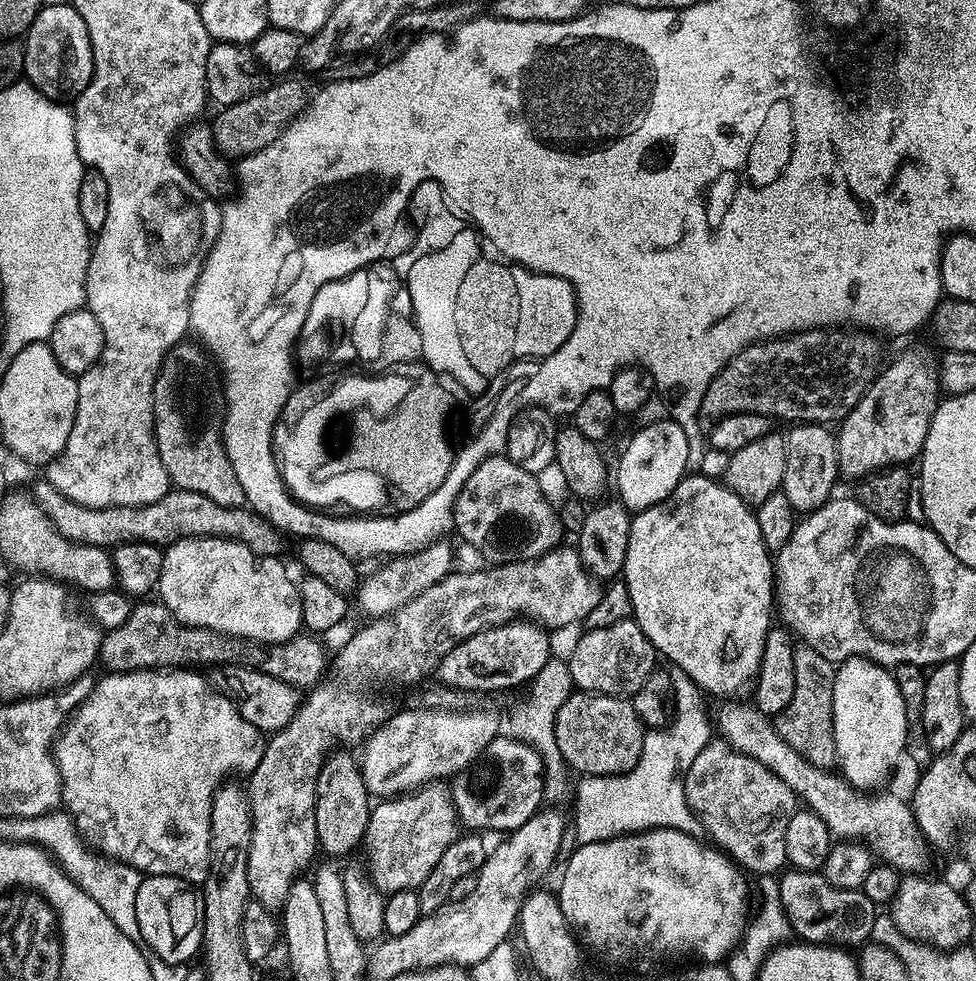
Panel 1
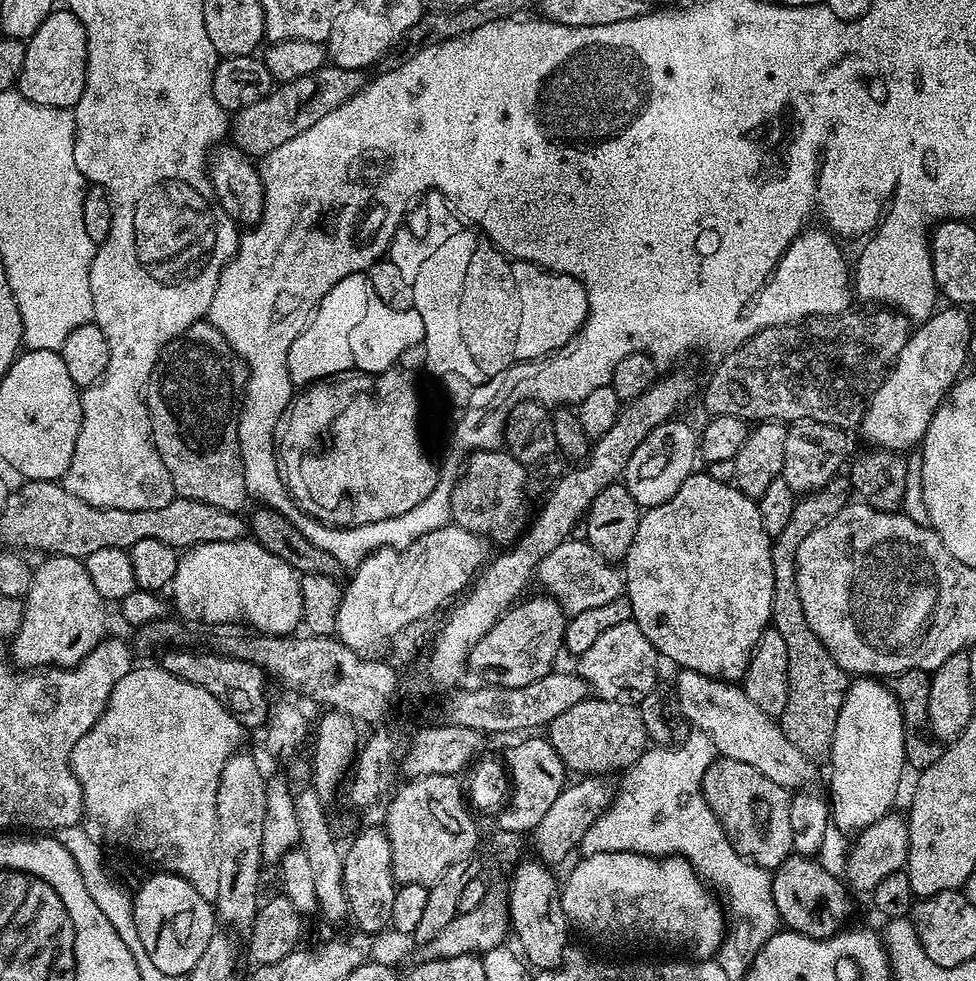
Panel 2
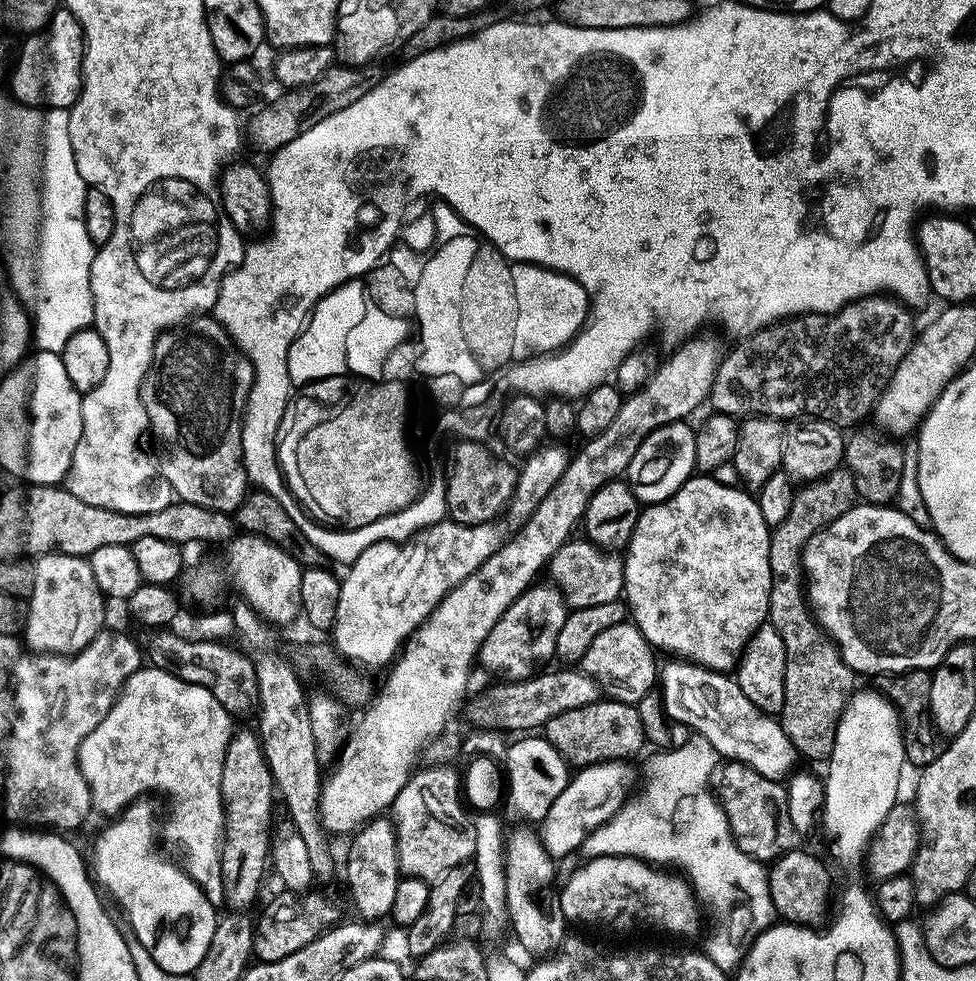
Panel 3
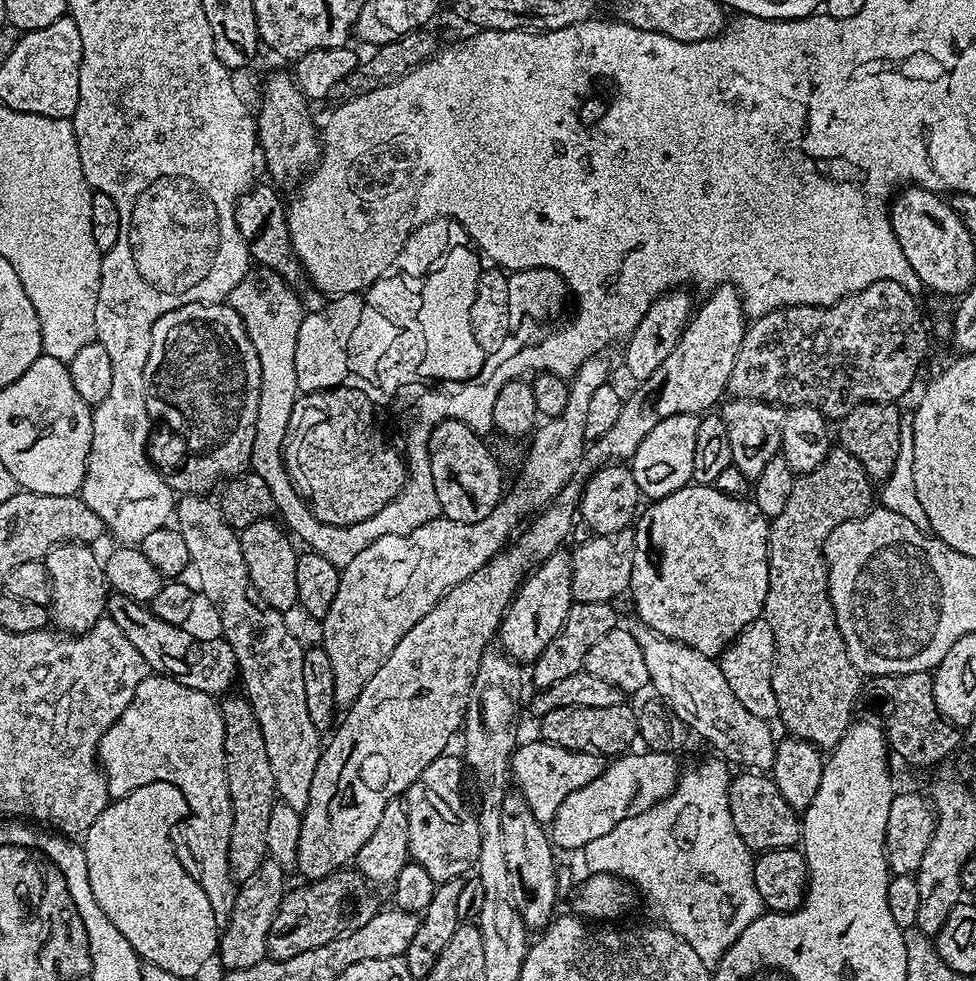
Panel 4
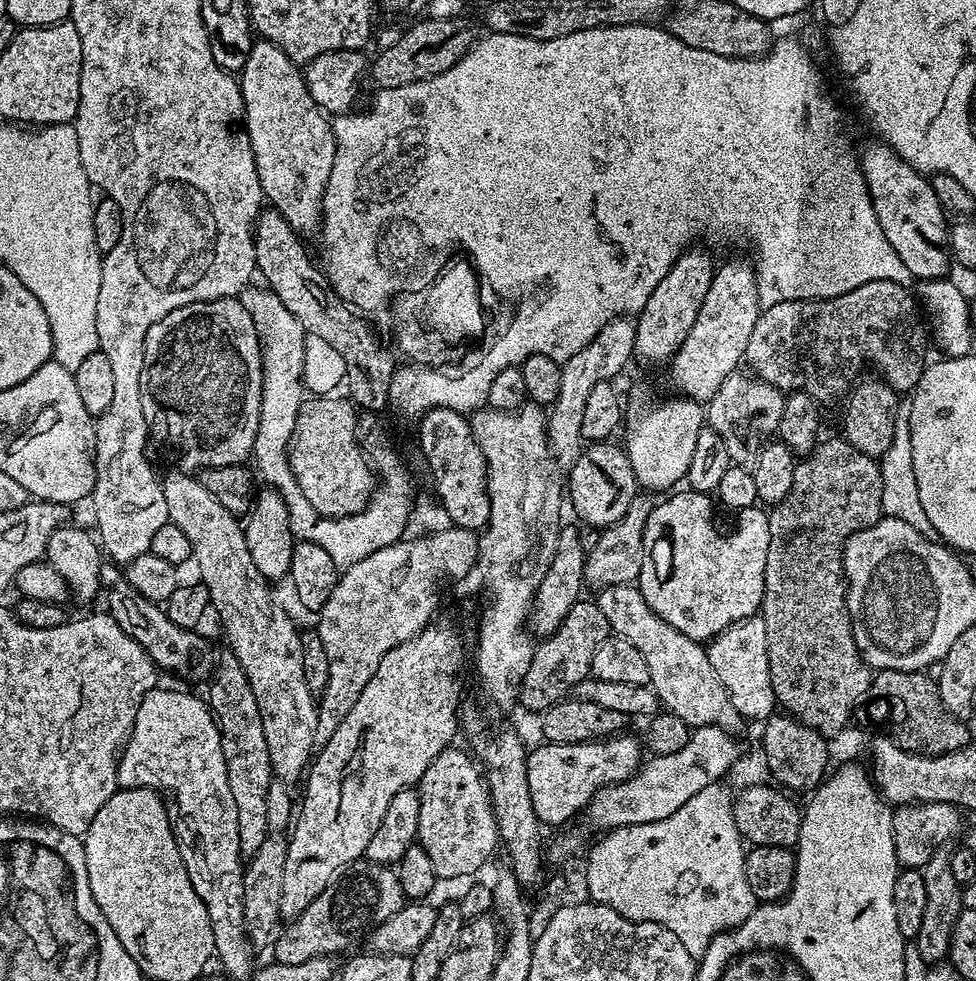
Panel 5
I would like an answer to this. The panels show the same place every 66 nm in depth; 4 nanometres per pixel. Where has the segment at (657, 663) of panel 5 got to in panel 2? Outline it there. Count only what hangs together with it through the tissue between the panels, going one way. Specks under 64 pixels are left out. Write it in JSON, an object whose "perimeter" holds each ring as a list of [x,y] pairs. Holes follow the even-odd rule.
{"perimeter":[[[680,670],[676,676],[676,696],[680,699],[680,712],[692,723],[691,727],[697,732],[705,732],[712,739],[717,753],[720,756],[729,756],[738,762],[746,762],[746,766],[754,766],[761,774],[766,774],[770,782],[778,782],[778,786],[789,790],[800,790],[805,786],[812,786],[816,780],[817,761],[806,758],[790,738],[780,728],[779,723],[773,717],[767,716],[750,698],[746,698],[743,687],[725,680],[716,680],[713,676],[703,676],[697,672]]]}

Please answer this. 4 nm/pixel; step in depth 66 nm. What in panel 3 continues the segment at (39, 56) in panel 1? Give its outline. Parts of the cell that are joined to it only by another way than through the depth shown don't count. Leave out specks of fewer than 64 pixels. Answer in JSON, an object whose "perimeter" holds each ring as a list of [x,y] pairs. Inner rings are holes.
{"perimeter":[[[63,6],[56,9],[47,28],[29,35],[24,45],[19,45],[18,55],[10,69],[10,95],[18,104],[25,104],[31,108],[67,108],[71,109],[80,96],[80,82],[84,71],[84,35],[82,26],[74,14]]]}

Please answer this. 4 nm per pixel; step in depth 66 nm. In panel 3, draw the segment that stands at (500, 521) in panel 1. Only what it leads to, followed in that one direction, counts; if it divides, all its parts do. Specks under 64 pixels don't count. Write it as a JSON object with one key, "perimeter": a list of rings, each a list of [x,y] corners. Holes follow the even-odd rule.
{"perimeter":[[[458,439],[452,448],[452,465],[444,480],[448,516],[458,524],[481,524],[497,519],[508,505],[518,475],[504,460],[499,460],[479,439]]]}

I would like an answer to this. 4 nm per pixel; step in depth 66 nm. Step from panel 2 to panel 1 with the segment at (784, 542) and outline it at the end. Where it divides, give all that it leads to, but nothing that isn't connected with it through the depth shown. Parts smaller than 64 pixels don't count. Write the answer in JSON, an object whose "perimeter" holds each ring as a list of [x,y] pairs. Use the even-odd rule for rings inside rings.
{"perimeter":[[[801,643],[794,654],[794,698],[790,706],[775,717],[776,733],[787,744],[818,768],[831,769],[837,763],[834,742],[834,684],[836,668],[831,660],[822,658],[818,650]]]}

